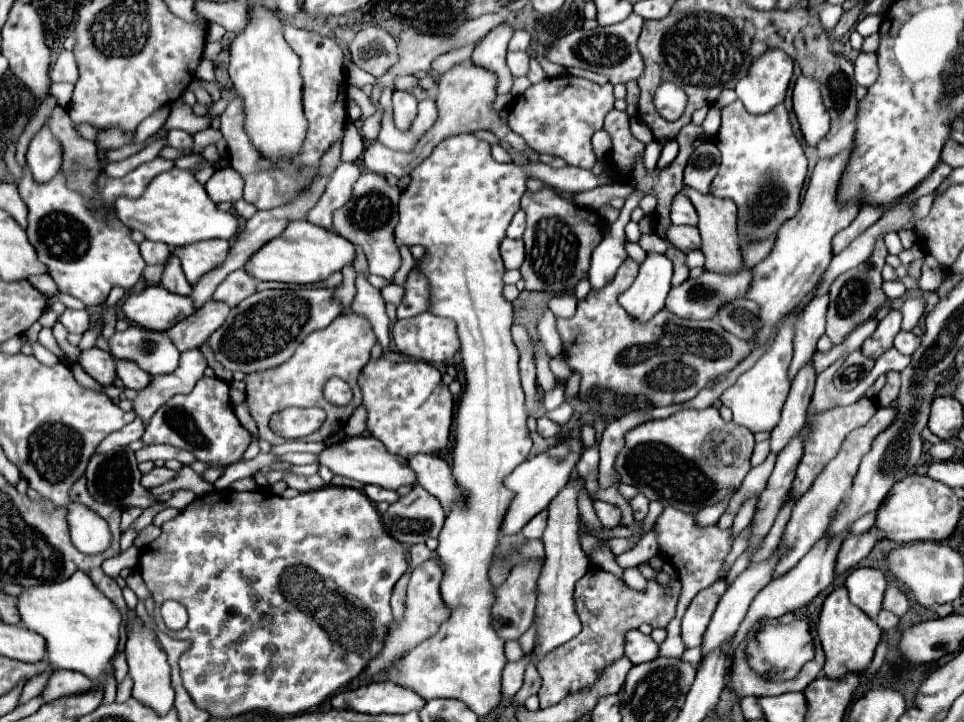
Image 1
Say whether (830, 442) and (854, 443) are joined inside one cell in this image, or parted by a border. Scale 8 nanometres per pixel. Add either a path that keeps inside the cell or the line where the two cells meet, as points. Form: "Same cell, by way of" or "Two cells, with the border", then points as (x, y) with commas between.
Two cells, with the border (799, 498), (813, 485), (821, 470), (824, 470), (824, 467), (840, 452), (844, 439), (852, 431), (864, 427), (879, 407)

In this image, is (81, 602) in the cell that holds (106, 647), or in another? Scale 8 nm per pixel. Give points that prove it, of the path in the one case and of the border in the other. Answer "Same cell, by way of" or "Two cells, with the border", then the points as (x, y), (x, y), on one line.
Same cell, by way of (87, 628)

